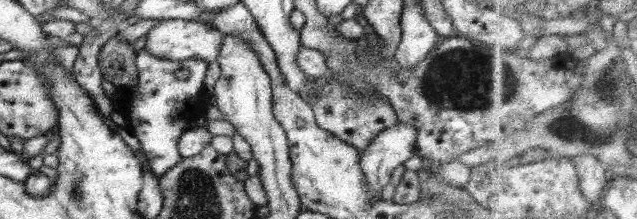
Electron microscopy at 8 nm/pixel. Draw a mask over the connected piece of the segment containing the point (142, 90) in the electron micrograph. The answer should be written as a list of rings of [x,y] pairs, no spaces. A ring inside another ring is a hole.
[[[144,48],[136,53],[135,64],[138,74],[136,93],[131,96],[123,94],[120,102],[122,105],[114,111],[128,116],[122,128],[139,140],[148,165],[159,176],[181,162],[179,137],[190,128],[198,116],[205,117],[209,107],[206,106],[208,95],[204,92],[208,62],[197,59],[189,59],[187,62],[165,60],[163,57],[153,56]],[[183,68],[191,69],[191,77],[180,80],[176,77],[176,72]]]

